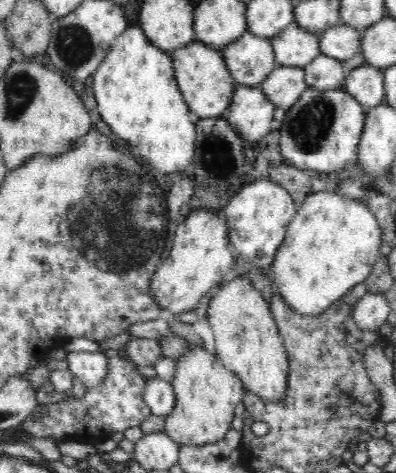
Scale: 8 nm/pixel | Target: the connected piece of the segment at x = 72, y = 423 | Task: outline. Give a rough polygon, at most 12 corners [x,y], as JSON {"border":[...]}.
{"border":[[122,352],[82,400],[28,417],[27,437],[91,445],[149,418],[146,379]]}

